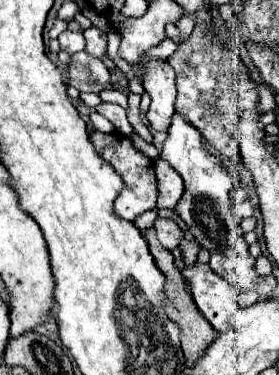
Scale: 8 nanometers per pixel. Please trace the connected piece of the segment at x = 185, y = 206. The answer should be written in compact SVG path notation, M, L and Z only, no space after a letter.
M177 113L173 115L173 123L169 127L169 137L163 143L161 159L165 159L181 177L185 183L185 193L179 199L175 211L179 217L187 223L189 231L199 239L201 247L211 253L209 265L215 273L229 279L241 289L249 289L257 281L257 271L253 269L255 259L249 255L249 245L243 237L243 231L239 227L239 221L231 215L231 199L229 191L233 185L231 173L223 161L213 157L203 147L201 133L191 127L183 117Z

